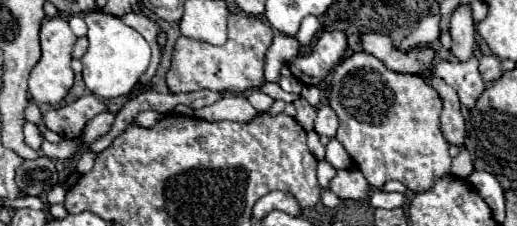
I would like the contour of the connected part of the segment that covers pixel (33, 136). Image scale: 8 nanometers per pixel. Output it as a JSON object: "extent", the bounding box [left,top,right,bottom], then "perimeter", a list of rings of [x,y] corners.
{"extent":[24,123,44,149],"perimeter":[[[26,123],[24,125],[24,137],[26,137],[26,143],[32,147],[32,149],[40,149],[42,141],[44,141],[44,135],[40,131],[40,127],[36,123]]]}

